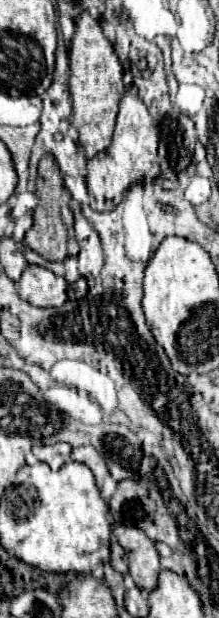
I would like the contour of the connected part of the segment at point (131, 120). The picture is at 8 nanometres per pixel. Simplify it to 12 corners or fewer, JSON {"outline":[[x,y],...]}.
{"outline":[[137,89],[111,145],[87,159],[93,211],[161,174],[159,131]]}

